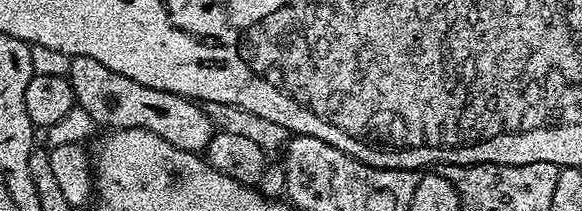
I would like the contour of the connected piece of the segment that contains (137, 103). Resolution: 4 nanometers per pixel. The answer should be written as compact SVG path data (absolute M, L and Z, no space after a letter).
M74 55L68 60L67 78L76 106L87 109L87 117L97 126L104 129L147 129L155 133L155 137L163 137L167 145L175 149L183 149L194 153L204 152L205 146L215 133L213 119L200 102L186 99L183 95L167 93L159 89L151 89L147 85L139 85L139 81L131 81L131 77L123 77L123 73L115 73L115 69L107 69L107 65L95 61L95 57Z

